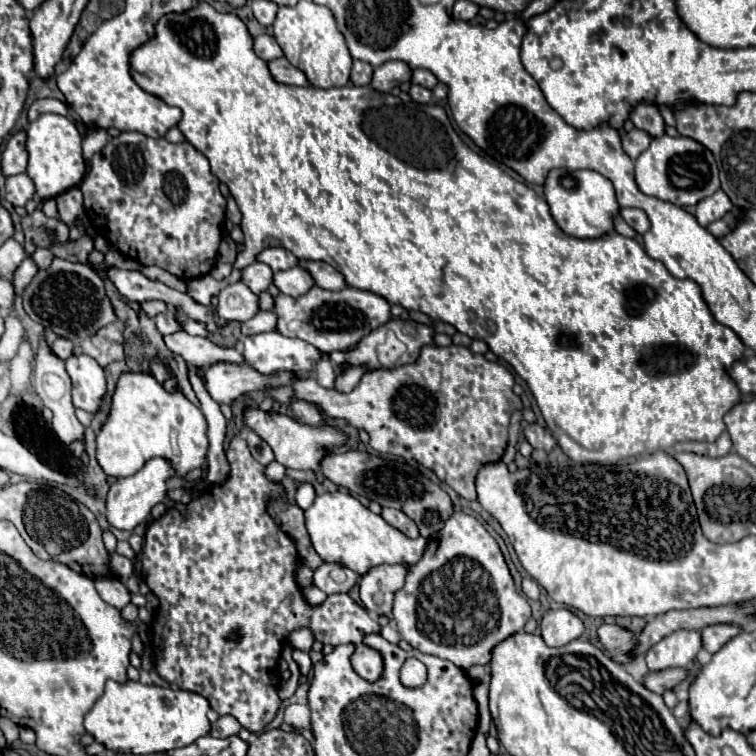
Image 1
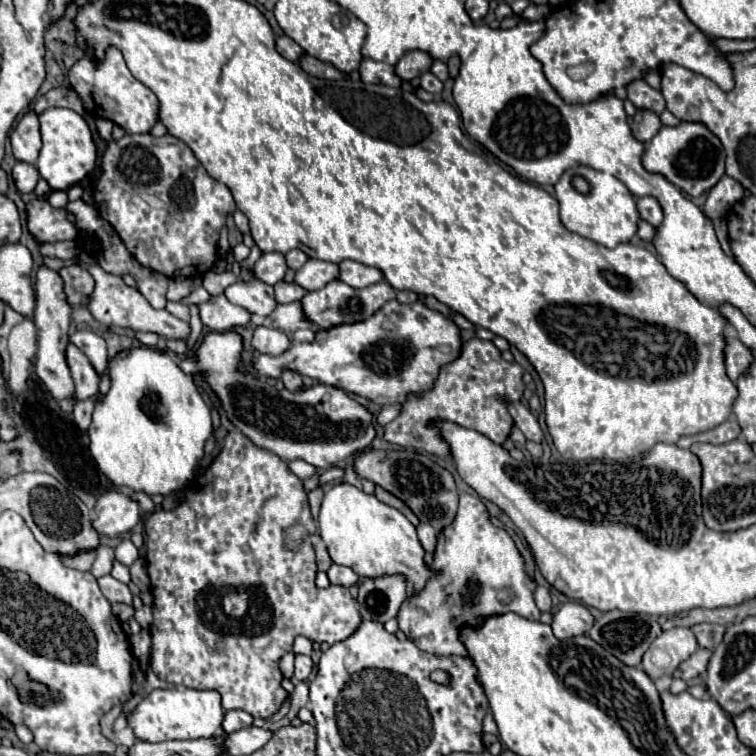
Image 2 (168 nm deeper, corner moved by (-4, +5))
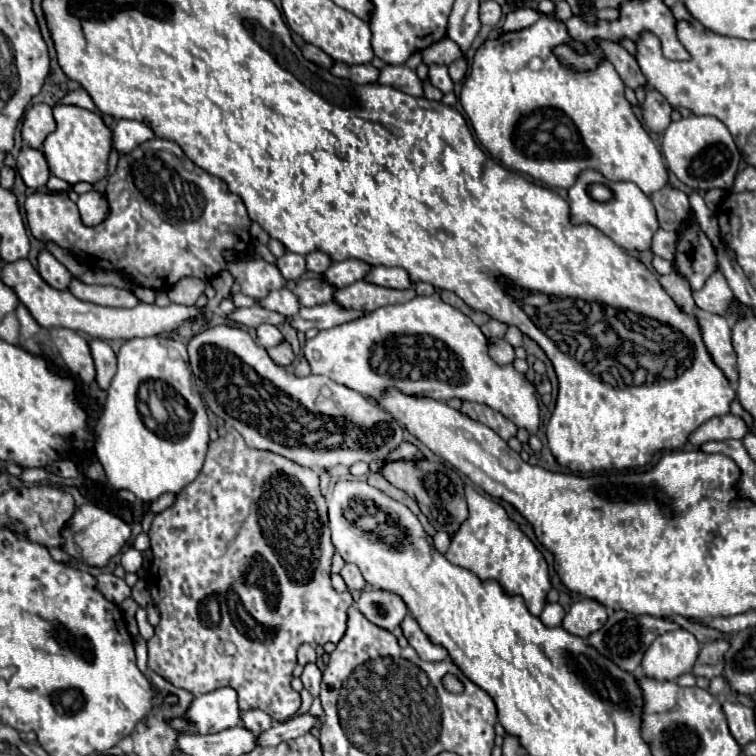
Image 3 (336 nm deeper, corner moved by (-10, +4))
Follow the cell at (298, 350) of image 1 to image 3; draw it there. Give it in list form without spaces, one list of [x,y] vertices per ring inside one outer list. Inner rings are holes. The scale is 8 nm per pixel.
[[[260,324],[256,334],[258,334],[258,344],[262,348],[272,348],[272,346],[278,346],[278,344],[284,342],[282,332],[272,324]]]

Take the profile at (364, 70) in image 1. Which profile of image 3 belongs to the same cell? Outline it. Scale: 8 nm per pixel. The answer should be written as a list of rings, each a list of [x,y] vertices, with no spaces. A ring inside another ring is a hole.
[[[386,64],[380,70],[378,84],[398,88],[398,90],[410,94],[410,96],[422,96],[422,82],[416,76],[416,72],[408,66],[390,66],[390,64]]]

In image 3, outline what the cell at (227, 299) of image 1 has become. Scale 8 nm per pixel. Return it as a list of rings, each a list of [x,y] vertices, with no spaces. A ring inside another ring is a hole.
[[[280,288],[280,290],[270,292],[268,296],[260,298],[258,304],[260,304],[262,308],[266,308],[266,310],[272,310],[272,312],[282,314],[284,318],[292,318],[292,316],[300,310],[298,298],[296,298],[288,288]]]

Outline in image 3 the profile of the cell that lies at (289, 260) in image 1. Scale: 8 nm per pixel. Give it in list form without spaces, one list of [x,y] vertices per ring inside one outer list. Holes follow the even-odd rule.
[[[310,252],[310,254],[306,254],[304,256],[306,258],[306,268],[310,270],[310,272],[318,272],[318,274],[322,274],[328,266],[330,266],[330,256],[328,254],[324,254],[324,252]]]

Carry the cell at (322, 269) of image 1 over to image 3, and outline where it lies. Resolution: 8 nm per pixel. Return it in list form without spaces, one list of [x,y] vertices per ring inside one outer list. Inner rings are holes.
[[[376,266],[370,268],[370,272],[364,276],[366,282],[378,284],[378,286],[388,286],[388,288],[410,288],[408,272],[402,268],[388,268],[388,266]]]

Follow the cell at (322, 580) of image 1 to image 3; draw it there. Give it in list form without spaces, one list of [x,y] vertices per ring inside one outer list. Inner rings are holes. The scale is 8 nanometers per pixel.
[[[346,564],[346,566],[340,570],[340,576],[344,578],[348,590],[362,590],[364,584],[366,584],[366,580],[362,578],[360,570],[358,570],[354,564]]]

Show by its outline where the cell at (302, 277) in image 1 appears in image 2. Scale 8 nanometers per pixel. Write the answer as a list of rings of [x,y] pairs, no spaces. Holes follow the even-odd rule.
[[[310,259],[302,269],[296,271],[296,283],[308,291],[316,291],[316,289],[322,289],[324,285],[328,285],[330,281],[338,279],[338,275],[340,275],[340,271],[338,271],[336,263]]]

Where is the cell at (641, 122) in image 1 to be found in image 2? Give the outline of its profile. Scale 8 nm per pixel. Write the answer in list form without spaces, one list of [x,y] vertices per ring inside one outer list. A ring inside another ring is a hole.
[[[634,79],[626,85],[628,99],[638,107],[638,109],[654,109],[656,113],[662,113],[666,109],[664,97],[660,91],[652,89],[644,79]]]

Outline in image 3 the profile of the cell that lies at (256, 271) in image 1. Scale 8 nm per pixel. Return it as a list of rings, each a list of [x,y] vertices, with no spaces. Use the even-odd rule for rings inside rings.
[[[286,252],[282,258],[278,258],[276,266],[286,280],[298,280],[306,272],[304,256],[294,254],[294,252]]]

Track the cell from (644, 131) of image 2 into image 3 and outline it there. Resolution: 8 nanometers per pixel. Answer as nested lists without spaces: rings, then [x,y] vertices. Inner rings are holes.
[[[648,90],[646,100],[642,104],[642,118],[644,124],[658,136],[664,134],[664,130],[670,124],[670,112],[672,106],[666,102],[666,98],[658,90]]]

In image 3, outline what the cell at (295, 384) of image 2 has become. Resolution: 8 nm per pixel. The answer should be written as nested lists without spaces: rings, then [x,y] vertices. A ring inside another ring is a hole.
[[[282,342],[280,346],[270,348],[270,350],[268,350],[268,356],[270,356],[276,364],[280,364],[280,366],[290,366],[292,360],[294,360],[294,354],[292,354],[292,348],[290,348],[288,342]]]

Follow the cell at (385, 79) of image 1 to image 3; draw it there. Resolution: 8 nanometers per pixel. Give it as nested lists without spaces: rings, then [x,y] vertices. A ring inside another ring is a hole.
[[[444,38],[444,40],[428,46],[426,50],[422,50],[422,62],[426,66],[432,66],[432,64],[444,64],[444,66],[448,66],[450,62],[454,62],[460,56],[462,56],[460,48],[450,38]]]

